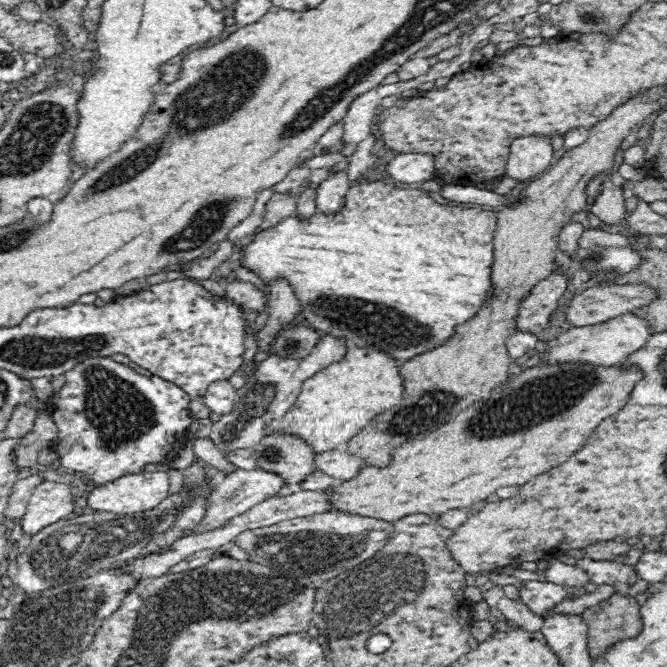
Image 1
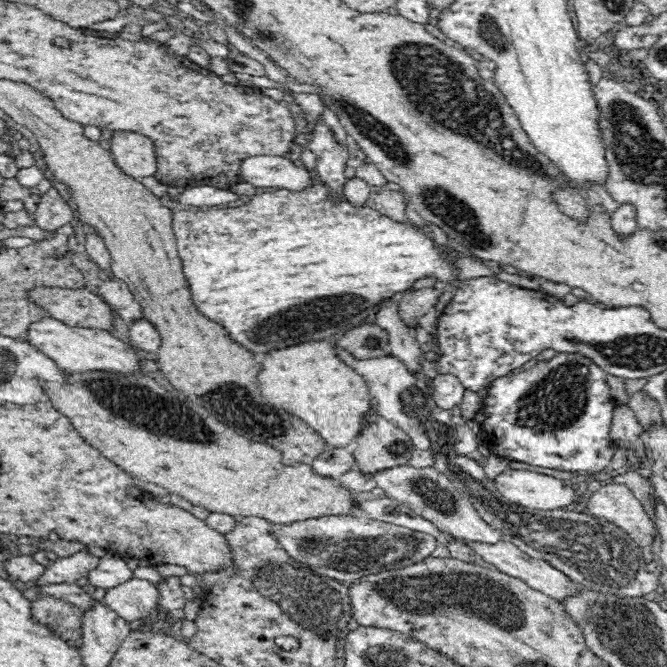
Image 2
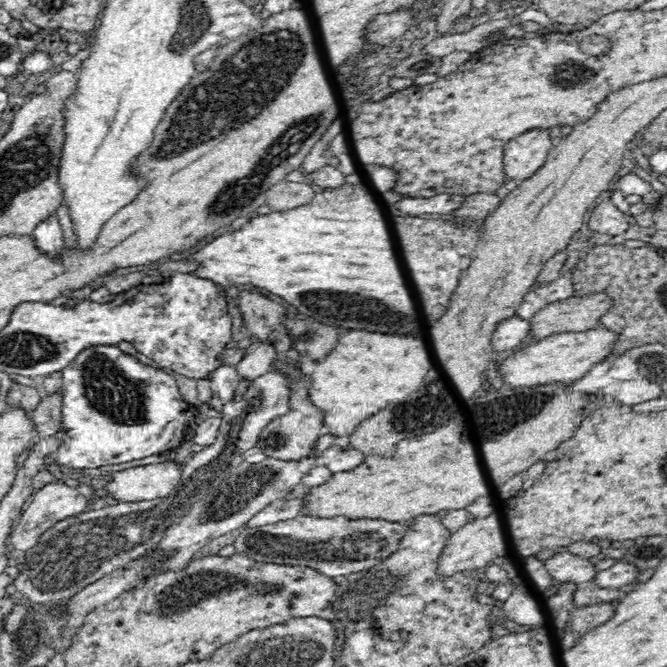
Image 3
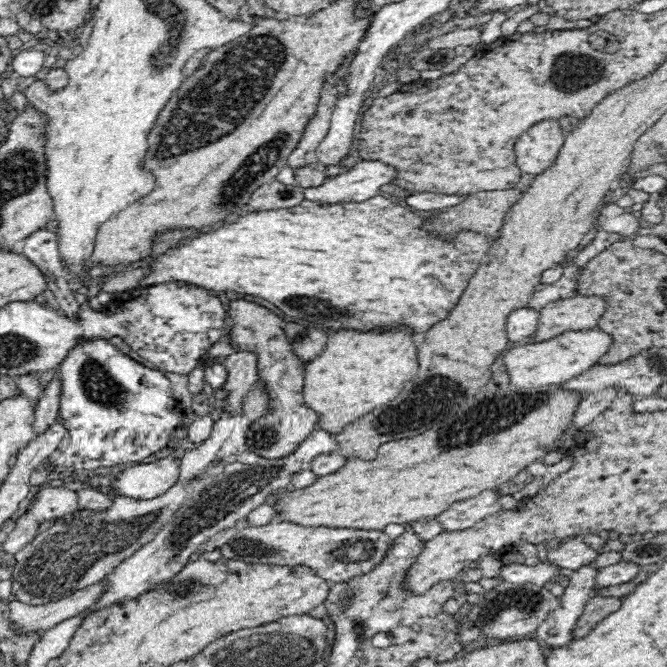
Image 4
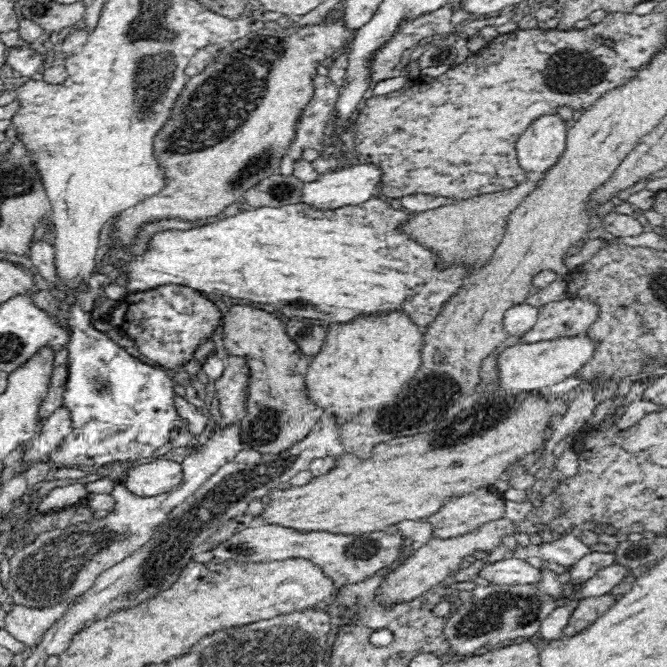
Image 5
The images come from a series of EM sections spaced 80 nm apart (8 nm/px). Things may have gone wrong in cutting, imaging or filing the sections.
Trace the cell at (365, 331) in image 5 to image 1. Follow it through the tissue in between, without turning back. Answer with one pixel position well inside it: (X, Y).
(336, 403)

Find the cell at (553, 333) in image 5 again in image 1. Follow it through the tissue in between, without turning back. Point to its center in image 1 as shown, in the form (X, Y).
(596, 305)

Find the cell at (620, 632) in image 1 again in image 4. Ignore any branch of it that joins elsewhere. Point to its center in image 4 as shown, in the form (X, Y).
(596, 610)

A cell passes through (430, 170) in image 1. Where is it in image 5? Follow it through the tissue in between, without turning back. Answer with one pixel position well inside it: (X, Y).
(357, 185)

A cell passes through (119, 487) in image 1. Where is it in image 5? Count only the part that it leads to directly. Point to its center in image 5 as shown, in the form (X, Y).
(160, 476)

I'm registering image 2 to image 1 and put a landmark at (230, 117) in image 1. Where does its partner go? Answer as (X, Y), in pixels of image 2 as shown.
(436, 117)

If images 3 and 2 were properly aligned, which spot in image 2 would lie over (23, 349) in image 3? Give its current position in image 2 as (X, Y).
(648, 351)

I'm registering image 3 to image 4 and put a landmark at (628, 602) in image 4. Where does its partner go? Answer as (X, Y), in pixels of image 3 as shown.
(614, 607)

